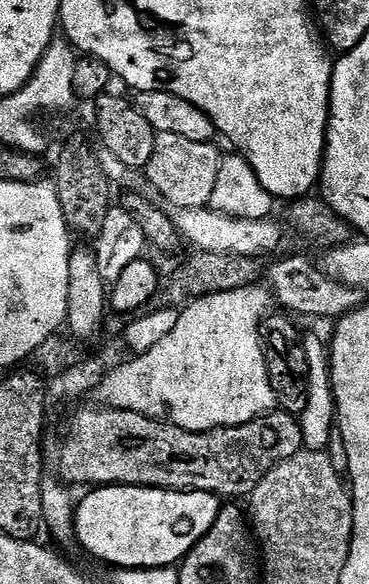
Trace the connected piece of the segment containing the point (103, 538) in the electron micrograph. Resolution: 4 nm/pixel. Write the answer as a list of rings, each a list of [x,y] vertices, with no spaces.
[[[101,485],[93,491],[85,500],[78,502],[75,507],[75,518],[73,520],[73,530],[76,542],[81,542],[81,547],[89,555],[94,555],[97,559],[102,559],[105,563],[110,563],[113,567],[169,567],[180,564],[181,560],[188,555],[190,549],[204,537],[215,525],[219,517],[223,503],[220,498],[206,491],[164,491],[158,487],[118,487],[116,485]]]

